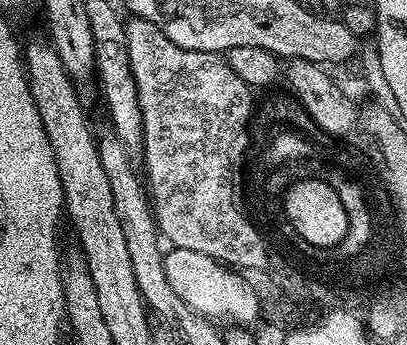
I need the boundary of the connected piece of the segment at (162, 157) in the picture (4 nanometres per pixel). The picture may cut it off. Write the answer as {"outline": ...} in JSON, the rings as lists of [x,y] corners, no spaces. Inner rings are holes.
{"outline":[[[130,18],[125,23],[129,42],[131,72],[138,89],[139,109],[142,110],[142,145],[145,153],[143,183],[153,208],[157,230],[173,247],[195,249],[220,263],[261,264],[262,248],[257,235],[241,216],[234,199],[234,175],[240,162],[242,147],[251,140],[249,118],[253,115],[254,88],[248,87],[231,69],[224,54],[196,51],[175,45],[151,21]]]}

